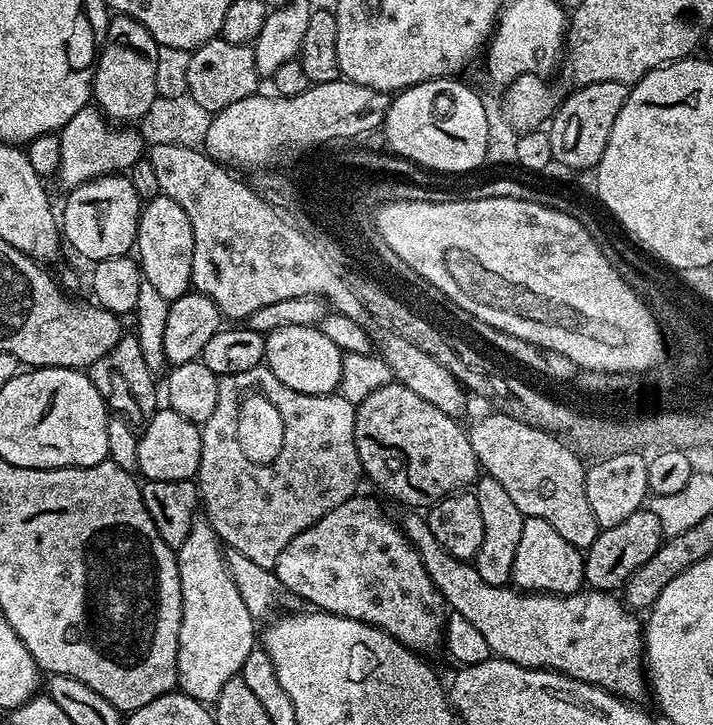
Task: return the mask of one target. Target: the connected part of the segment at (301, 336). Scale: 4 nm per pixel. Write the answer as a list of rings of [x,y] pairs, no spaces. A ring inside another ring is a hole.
[[[282,326],[266,336],[266,367],[272,371],[274,378],[278,378],[278,382],[302,394],[335,393],[340,387],[343,357],[344,353],[320,332],[319,327]]]

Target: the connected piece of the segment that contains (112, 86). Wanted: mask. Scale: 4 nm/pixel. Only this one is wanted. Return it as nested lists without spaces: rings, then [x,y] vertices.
[[[119,14],[108,22],[104,43],[96,58],[96,71],[92,73],[92,95],[101,112],[112,122],[140,122],[157,97],[155,90],[155,67],[158,63],[156,39],[137,20]]]

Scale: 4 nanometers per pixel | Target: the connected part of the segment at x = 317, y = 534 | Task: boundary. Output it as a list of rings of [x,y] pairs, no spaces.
[[[357,494],[350,497],[342,502],[342,506],[334,506],[330,514],[318,518],[314,526],[302,530],[302,534],[278,554],[274,571],[288,592],[298,594],[300,601],[313,609],[380,628],[417,654],[428,654],[431,648],[441,647],[444,624],[450,615],[444,595],[436,589],[434,582],[430,582],[430,574],[426,574],[418,550],[408,541],[401,525],[397,521],[395,524],[380,509],[379,502],[368,496]]]

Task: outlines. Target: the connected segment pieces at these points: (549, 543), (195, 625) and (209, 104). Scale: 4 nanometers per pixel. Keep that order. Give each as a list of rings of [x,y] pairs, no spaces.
[[[524,517],[522,539],[518,542],[518,550],[514,553],[514,570],[511,583],[521,592],[546,592],[549,596],[569,596],[581,591],[584,583],[584,552],[570,546],[550,522],[542,522],[542,518]]]
[[[198,518],[192,523],[190,534],[186,538],[186,542],[182,542],[182,546],[175,549],[176,565],[178,566],[178,578],[182,586],[182,626],[178,630],[178,674],[176,675],[178,681],[179,691],[184,692],[190,698],[201,702],[215,702],[222,694],[222,686],[226,686],[226,682],[230,682],[230,678],[234,678],[240,674],[242,666],[246,662],[246,658],[250,654],[252,648],[257,647],[258,644],[258,624],[253,620],[250,610],[246,610],[246,602],[242,602],[242,594],[238,594],[238,586],[234,586],[234,578],[230,578],[230,570],[224,561],[224,548],[219,536],[216,535],[215,530],[212,529],[211,524],[207,519]]]
[[[217,38],[191,53],[186,75],[187,95],[191,96],[194,102],[198,102],[199,106],[204,106],[210,113],[215,114],[230,106],[232,102],[257,95],[256,83],[261,83],[261,80],[251,46]]]

